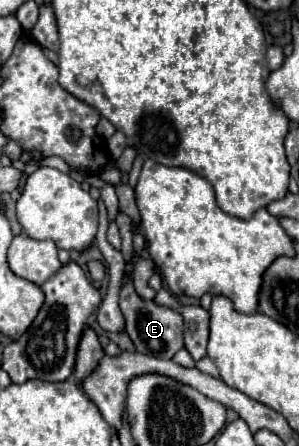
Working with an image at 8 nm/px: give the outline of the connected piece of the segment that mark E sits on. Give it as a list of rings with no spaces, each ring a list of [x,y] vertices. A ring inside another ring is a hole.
[[[132,278],[122,286],[120,292],[120,310],[126,320],[126,334],[136,346],[136,352],[156,356],[156,358],[166,358],[170,360],[182,346],[182,330],[184,330],[184,318],[180,318],[178,312],[158,306],[154,300],[144,300],[136,294]]]

